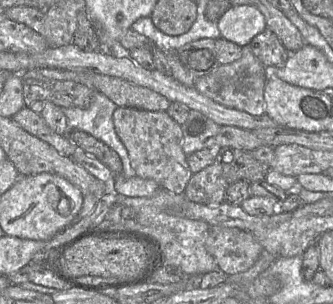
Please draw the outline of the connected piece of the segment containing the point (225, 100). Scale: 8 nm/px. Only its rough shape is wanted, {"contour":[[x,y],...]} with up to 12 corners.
{"contour":[[242,47],[241,57],[195,78],[213,101],[266,113],[270,70]]}

